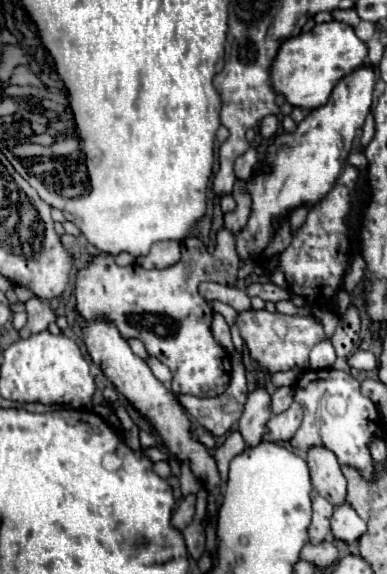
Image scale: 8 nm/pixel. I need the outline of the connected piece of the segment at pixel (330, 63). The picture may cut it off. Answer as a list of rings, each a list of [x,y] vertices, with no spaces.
[[[344,22],[316,24],[310,32],[288,38],[272,64],[272,84],[292,106],[314,110],[324,106],[332,94],[332,88],[356,68],[366,62],[368,46],[354,34],[354,28]]]

